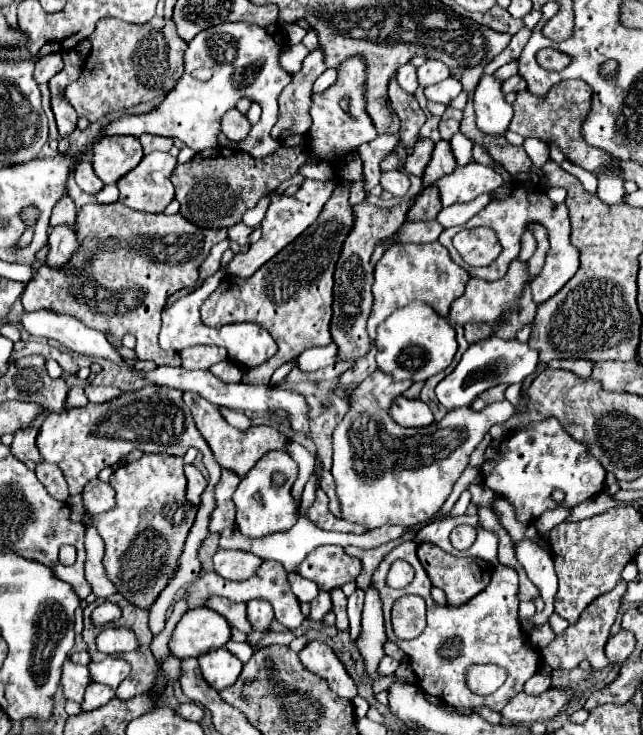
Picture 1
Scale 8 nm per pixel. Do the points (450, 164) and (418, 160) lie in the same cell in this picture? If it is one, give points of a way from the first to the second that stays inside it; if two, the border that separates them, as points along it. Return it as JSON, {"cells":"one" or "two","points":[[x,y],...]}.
{"cells":"two","points":[[422,176],[424,175],[426,166],[429,166],[431,155],[435,148],[435,143]]}

